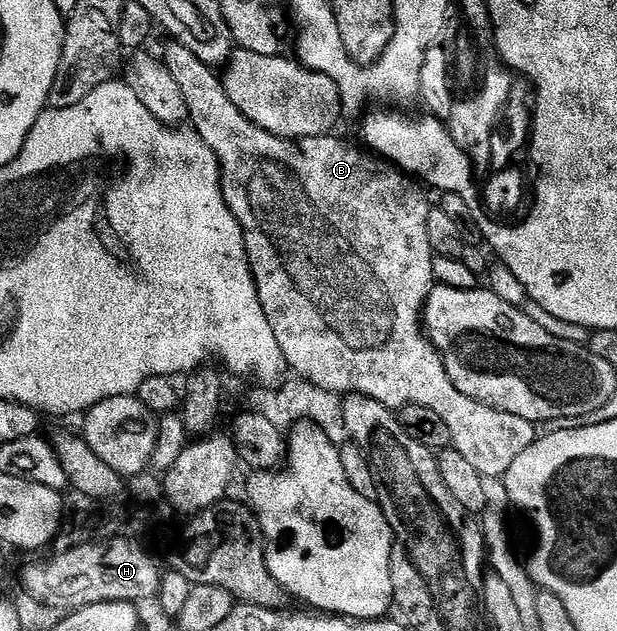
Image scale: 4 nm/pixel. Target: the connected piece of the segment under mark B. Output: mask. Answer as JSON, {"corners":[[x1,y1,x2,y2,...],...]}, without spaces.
{"corners":[[171,40,168,43,168,46,161,51,163,63,169,68,169,73,173,75,173,81,181,87,181,96,185,96,190,125,219,158,219,171,223,174,225,204,231,209,237,224,241,224,243,229,245,252,249,256,249,264,255,277,257,296,261,300,261,308,265,308,265,316,273,328,273,336,277,336,277,345,281,347,288,367,300,379,311,382,317,388,327,390,329,393,340,396,348,394,369,396,373,400,391,407,396,412,407,405,424,405,425,408,431,408,445,420,446,427,449,428,451,446,457,452,461,452,461,456,467,457,472,462,473,468,477,468,477,472,481,472,484,478,506,476,513,460,517,460,517,456,521,456,521,452,525,452,525,448,529,448,535,443,537,426,536,423,529,420,521,420,521,416,501,412,497,408,481,404,461,393,453,384,453,380,449,380,449,372,445,368,442,356,439,355,435,345,431,343,431,339,425,333,423,305,427,303,431,289,437,283,433,276,433,260,436,256,432,253,429,244,429,212,433,206,432,203,427,203,427,198,423,195,424,187,412,175,403,173,396,166,392,166,391,163,383,161,382,158,358,145,355,147,350,146,347,142,342,142,341,139,335,138,336,136,300,138,295,141,278,138,257,128,257,124,250,122,237,108,237,104,233,104,233,100,229,100,223,87,222,77,212,67,197,60,197,56,193,56,193,52,189,52,189,48,185,48,180,42]]}

